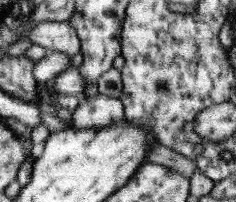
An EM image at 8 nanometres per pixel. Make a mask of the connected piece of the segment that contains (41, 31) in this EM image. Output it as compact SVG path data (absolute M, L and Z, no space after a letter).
M69 21L41 22L31 28L28 44L40 45L48 51L66 53L70 58L82 51L77 30Z

